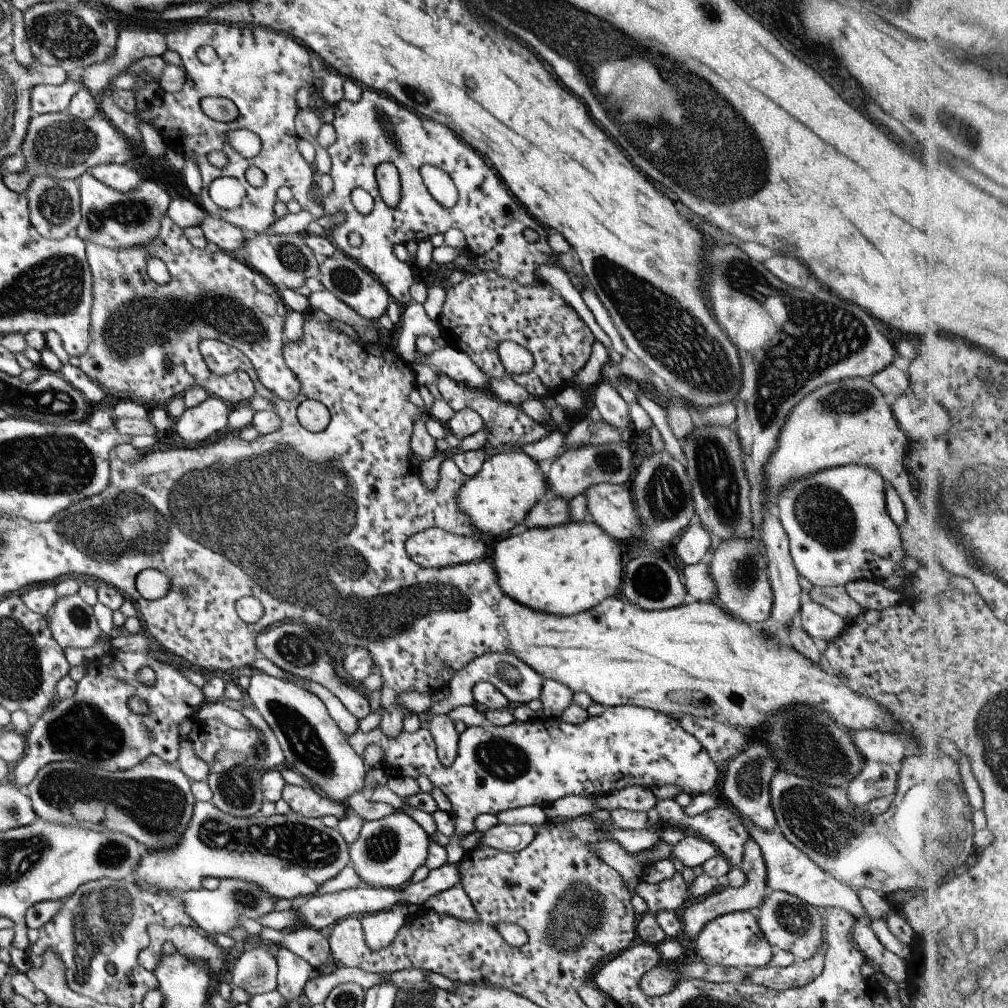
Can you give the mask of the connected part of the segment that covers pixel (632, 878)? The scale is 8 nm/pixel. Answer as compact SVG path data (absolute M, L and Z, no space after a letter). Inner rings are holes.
M610 838L605 842L593 842L588 847L603 863L614 868L622 876L625 887L632 893L636 884L641 881L645 866L670 856L669 848L660 840L647 851L637 853L625 852Z

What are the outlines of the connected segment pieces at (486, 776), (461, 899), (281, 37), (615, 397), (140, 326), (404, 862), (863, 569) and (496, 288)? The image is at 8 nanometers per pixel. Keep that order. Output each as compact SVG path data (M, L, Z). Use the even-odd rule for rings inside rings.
M635 705L607 707L599 716L588 717L588 719L580 725L572 725L570 723L563 722L560 718L541 718L537 721L515 721L505 726L493 726L491 723L486 723L480 727L473 725L465 727L465 729L457 735L456 755L448 768L442 767L441 763L438 761L436 748L433 745L434 740L432 739L430 732L423 728L423 726L420 726L414 732L406 732L401 728L401 730L394 737L384 735L384 732L378 726L368 732L362 732L357 728L352 733L349 733L348 735L343 734L343 736L347 741L347 744L353 749L353 752L355 752L358 757L362 756L362 749L364 745L375 744L375 746L378 746L378 748L381 749L383 758L382 763L380 764L381 769L387 772L388 775L407 777L415 780L417 776L421 776L421 774L423 774L425 778L430 780L433 787L438 788L442 792L442 802L450 811L453 818L455 818L454 833L449 837L449 844L444 847L446 852L446 862L453 863L454 865L457 864L465 854L462 848L458 845L458 842L461 837L464 837L465 835L468 836L468 832L472 832L474 829L473 819L477 816L477 814L495 814L504 810L509 810L509 808L519 808L520 806L525 805L542 806L552 803L553 801L563 798L564 796L573 794L582 797L604 796L607 795L608 792L613 792L613 790L621 790L621 788L625 788L625 786L629 785L642 786L644 789L658 787L661 785L675 785L680 792L696 795L707 792L707 790L715 784L715 780L717 780L717 768L715 767L714 762L711 758L709 758L709 755L706 753L706 750L701 746L701 744L697 742L697 739L693 738L693 735L689 734L686 730L683 730L677 720L668 714Z
M461 883L430 896L422 902L421 907L424 911L446 914L466 921L476 919L476 913Z
M198 22L198 24L195 23L191 24L191 26L179 28L179 32L171 32L163 36L166 38L166 48L179 54L182 62L181 66L186 70L186 77L179 92L163 94L158 91L153 94L152 101L145 108L131 112L114 105L114 102L111 101L111 97L108 97L107 93L99 94L96 97L99 112L114 126L114 129L121 133L127 141L131 142L131 146L136 151L141 151L141 137L137 124L145 122L152 126L160 136L165 138L169 148L172 148L181 156L195 157L197 155L194 161L202 182L199 193L200 207L209 217L213 217L215 220L228 222L230 225L243 228L243 230L263 233L277 220L273 214L273 205L276 201L275 192L277 192L279 186L287 186L292 192L292 198L298 202L303 211L311 214L313 219L316 220L322 216L324 210L320 203L313 203L311 192L311 186L313 186L313 180L316 181L317 174L311 170L311 164L308 164L297 151L297 141L299 138L294 129L294 116L299 109L295 100L296 92L300 88L309 87L313 79L311 77L312 70L309 68L309 52L307 52L307 49L287 33L281 33L280 31L274 31L259 25L227 26L225 24L215 24L215 22ZM199 46L211 46L217 58L209 64L201 64L195 55ZM203 97L225 97L231 100L238 110L237 118L231 122L214 121L207 118L201 112L198 103L199 99ZM233 129L250 130L255 133L255 136L260 138L260 149L257 156L250 159L243 158L228 145L228 140L224 134ZM211 151L221 151L223 154L226 154L228 158L227 166L224 166L222 169L211 166L205 158L206 154ZM249 166L256 166L263 172L264 182L262 186L251 187L245 181L243 173ZM219 177L233 177L244 186L246 194L237 208L228 211L220 209L209 198L208 186Z
M597 382L593 390L593 406L599 416L610 425L618 428L624 436L630 431L628 420L628 404L626 404L615 389L615 383Z
M166 214L160 218L160 225L156 237L153 238L151 242L145 243L141 246L135 245L125 247L124 249L110 249L104 246L97 246L97 244L91 241L85 241L84 253L89 272L92 276L92 305L90 308L90 341L86 351L78 357L78 367L85 376L88 376L91 380L104 386L108 391L117 390L117 392L127 392L127 398L129 400L140 403L146 408L150 408L151 406L164 407L165 402L174 396L181 395L189 387L204 388L208 395L220 398L223 402L229 405L230 408L242 402L247 403L256 392L252 380L248 377L248 374L245 371L237 370L219 376L218 374L212 373L209 370L209 367L203 362L202 356L198 351L198 344L205 339L215 339L234 346L238 351L241 351L250 360L252 367L258 376L259 382L267 390L270 390L275 397L288 401L299 392L300 384L298 383L296 376L289 370L289 368L287 368L282 354L285 344L285 338L282 333L283 320L289 310L280 299L276 288L256 270L247 266L247 264L238 262L235 258L230 257L228 253L221 250L217 250L215 253L210 253L206 249L193 247L183 235L183 231L176 224L173 224L173 221ZM150 257L158 258L163 264L165 264L169 273L169 282L166 282L164 285L158 285L147 276L146 261Z
M393 811L380 819L363 821L357 838L348 845L350 866L367 887L399 889L412 882L416 871L423 867L430 841L430 836L404 811Z
M848 464L843 466L836 466L826 468L813 474L793 479L780 493L776 494L776 500L773 504L777 507L776 515L787 535L788 551L793 561L794 567L799 575L809 580L812 586L818 587L838 587L847 584L847 582L853 582L853 580L870 580L879 581L887 584L891 582L891 577L895 576L896 579L903 578L903 572L908 567L902 563L904 562L905 553L902 547L902 540L898 526L889 518L887 511L885 510L885 488L884 480L873 470L866 466Z
M485 271L464 275L459 283L448 287L438 324L449 332L448 344L465 353L484 375L493 379L512 377L529 395L540 400L554 397L559 389L573 382L574 374L588 361L595 341L593 333L577 316L575 309L549 285L535 282L523 286ZM501 341L527 349L533 359L529 372L512 376L504 372L497 354Z

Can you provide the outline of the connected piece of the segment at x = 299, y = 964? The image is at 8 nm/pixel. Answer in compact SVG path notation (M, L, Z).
M278 947L276 960L276 989L285 999L295 1000L302 993L303 985L315 969L290 950Z

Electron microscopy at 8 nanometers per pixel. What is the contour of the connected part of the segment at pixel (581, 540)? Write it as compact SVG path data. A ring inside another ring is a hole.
M569 521L552 527L525 529L494 544L492 567L509 598L550 615L574 615L604 598L619 595L621 550L597 523Z

